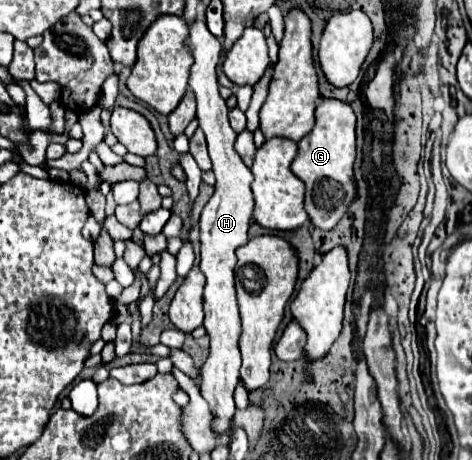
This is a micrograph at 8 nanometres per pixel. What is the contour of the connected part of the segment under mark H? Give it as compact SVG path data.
M195 22L189 26L189 40L187 44L193 48L195 64L191 68L191 80L189 86L197 98L197 120L199 128L205 132L209 156L213 162L213 174L217 178L215 192L207 206L203 208L199 226L201 226L201 270L207 276L205 292L203 292L203 306L205 306L205 328L211 336L211 348L209 358L205 360L201 368L201 396L207 400L209 410L213 414L213 432L215 434L231 434L233 430L233 416L235 416L235 402L233 402L233 390L239 382L239 368L241 368L241 354L237 348L239 340L239 308L235 298L235 266L237 256L235 250L243 244L247 244L247 228L253 212L253 194L251 194L251 182L253 174L243 164L239 154L235 152L233 144L237 134L229 126L229 108L225 106L225 100L219 96L219 84L217 84L217 64L221 54L221 42L207 30L205 22Z

